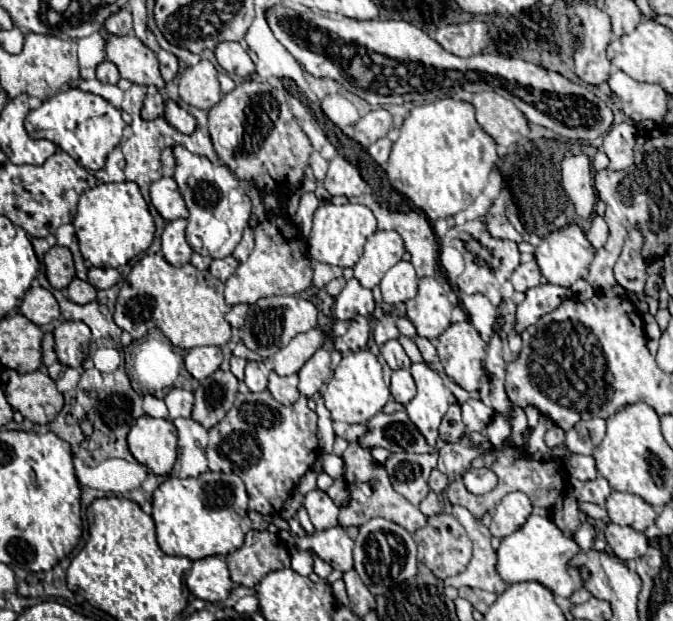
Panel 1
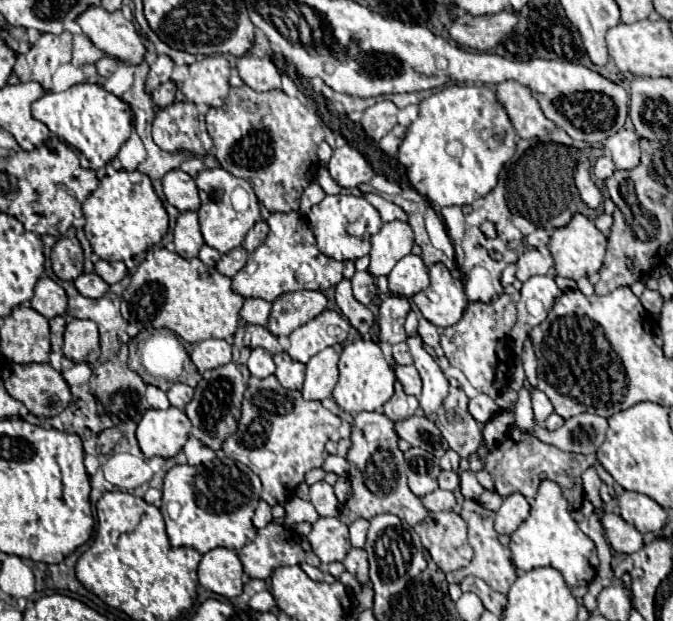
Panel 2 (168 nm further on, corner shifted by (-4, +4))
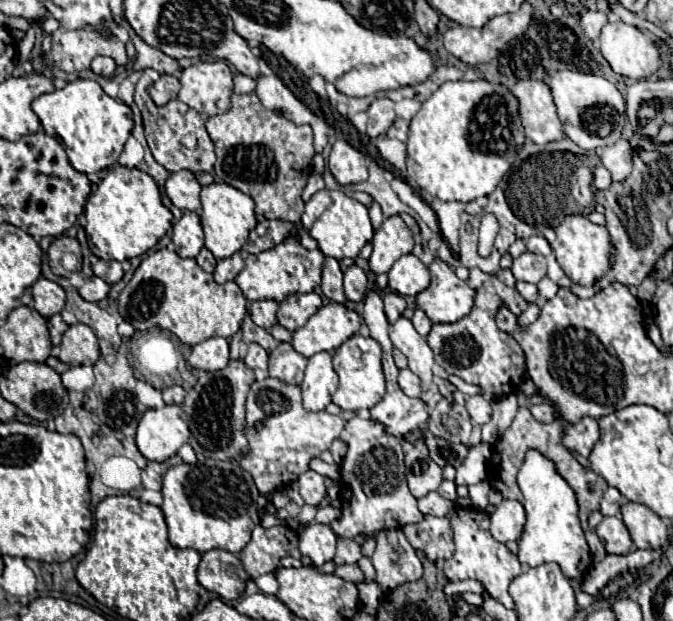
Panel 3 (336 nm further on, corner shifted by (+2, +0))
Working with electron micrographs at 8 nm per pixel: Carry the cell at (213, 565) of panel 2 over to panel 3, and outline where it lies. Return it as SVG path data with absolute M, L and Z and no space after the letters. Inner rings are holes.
M211 549L203 553L197 569L197 579L207 591L231 601L243 595L247 571L243 569L237 555L225 549Z

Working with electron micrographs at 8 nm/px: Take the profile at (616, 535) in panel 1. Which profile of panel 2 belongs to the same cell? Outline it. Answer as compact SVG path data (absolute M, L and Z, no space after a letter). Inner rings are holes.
M605 513L601 523L603 523L603 531L609 545L617 553L635 553L643 547L643 535L633 525L625 523L621 515Z

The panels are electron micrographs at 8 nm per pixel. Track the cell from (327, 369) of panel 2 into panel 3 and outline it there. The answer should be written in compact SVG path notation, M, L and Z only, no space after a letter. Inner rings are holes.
M317 353L309 359L305 369L305 379L301 383L303 389L303 407L307 411L323 411L331 403L331 395L339 385L337 373L333 371L331 355Z

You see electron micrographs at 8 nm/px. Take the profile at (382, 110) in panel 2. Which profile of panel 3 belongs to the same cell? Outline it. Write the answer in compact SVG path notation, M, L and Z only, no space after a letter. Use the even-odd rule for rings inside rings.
M379 97L369 105L367 117L369 117L367 135L377 137L393 125L393 121L395 121L395 103L387 97Z

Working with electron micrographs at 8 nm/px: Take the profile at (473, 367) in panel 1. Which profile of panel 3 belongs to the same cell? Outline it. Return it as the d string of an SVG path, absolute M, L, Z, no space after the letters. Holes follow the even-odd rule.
M491 277L477 289L475 305L469 315L455 323L433 323L427 335L427 343L435 353L435 363L441 365L449 375L461 377L465 383L481 385L485 391L483 397L489 401L515 393L527 379L525 353L511 335L505 335L495 325L495 313L501 303L507 303L517 315L527 309L527 301L517 293L515 287L507 287L497 277Z

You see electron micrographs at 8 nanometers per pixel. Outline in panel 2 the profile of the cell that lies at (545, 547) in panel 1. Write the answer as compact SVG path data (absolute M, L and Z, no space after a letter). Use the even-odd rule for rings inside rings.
M543 481L539 485L539 493L533 501L531 515L511 535L509 549L511 549L511 561L517 569L531 571L537 567L553 567L563 575L565 583L571 589L589 585L597 573L595 567L591 567L591 555L597 557L595 543L571 519L567 503L559 491L559 485L551 481Z

